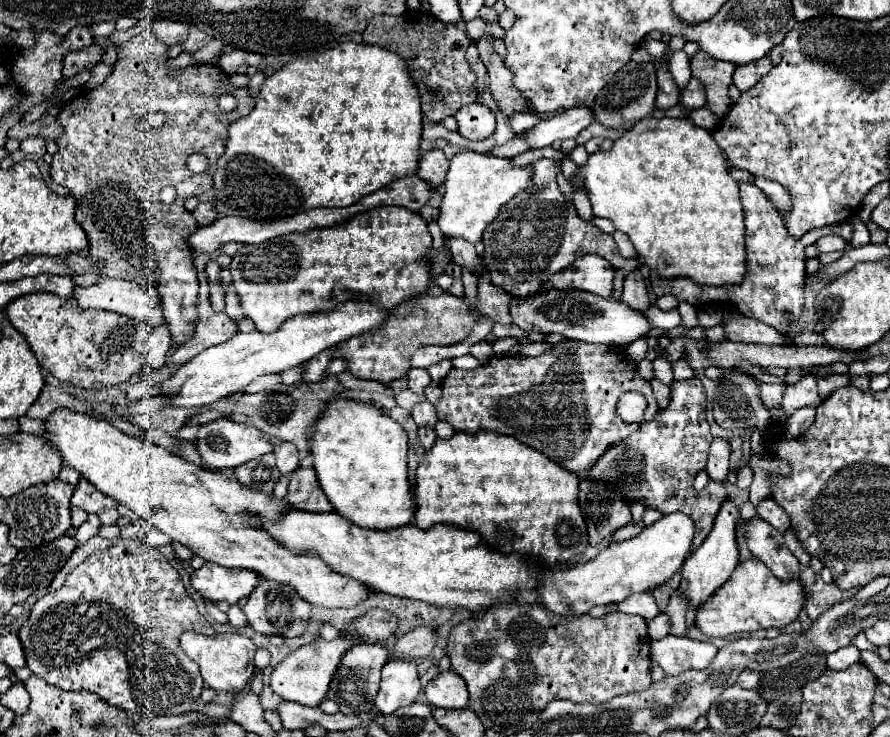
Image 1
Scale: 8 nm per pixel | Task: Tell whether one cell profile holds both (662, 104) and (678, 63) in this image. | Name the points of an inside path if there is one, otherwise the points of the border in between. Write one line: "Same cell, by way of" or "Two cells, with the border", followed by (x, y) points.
Two cells, with the border (667, 63), (667, 68), (670, 72), (670, 75), (678, 84), (678, 87), (681, 88)

